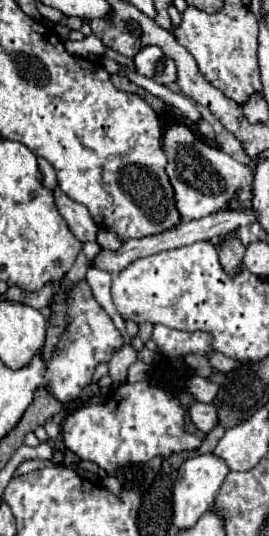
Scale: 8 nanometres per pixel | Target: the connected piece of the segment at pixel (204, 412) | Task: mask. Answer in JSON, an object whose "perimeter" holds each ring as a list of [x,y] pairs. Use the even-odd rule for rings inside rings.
{"perimeter":[[[192,403],[188,409],[192,423],[202,431],[210,433],[218,423],[216,423],[216,405],[212,403]]]}

